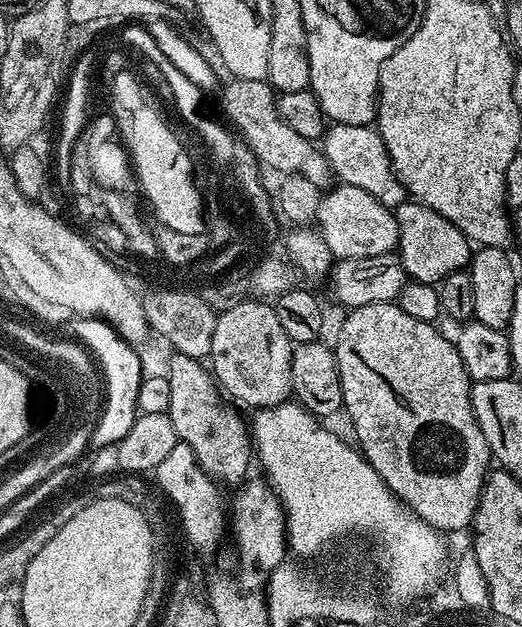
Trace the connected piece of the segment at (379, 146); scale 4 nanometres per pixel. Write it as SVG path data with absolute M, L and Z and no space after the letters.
M330 123L326 127L323 137L323 151L334 177L340 183L359 186L359 190L367 190L367 194L371 194L371 198L375 198L383 206L394 210L399 205L406 203L407 193L391 166L387 146L376 127L368 124L347 126L346 124Z

